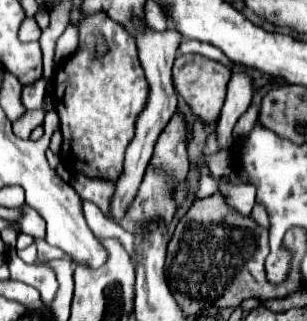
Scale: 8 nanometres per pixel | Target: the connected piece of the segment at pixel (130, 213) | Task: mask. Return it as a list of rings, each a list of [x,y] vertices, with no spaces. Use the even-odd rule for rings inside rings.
[[[175,114],[157,140],[153,158],[147,166],[143,184],[137,190],[137,196],[129,204],[125,216],[121,220],[113,220],[113,222],[117,222],[127,232],[135,232],[135,222],[139,222],[139,220],[147,222],[151,218],[161,216],[165,222],[171,222],[173,216],[175,216],[175,210],[177,210],[175,188],[179,188],[179,184],[185,182],[187,172],[189,172],[189,162],[187,162],[187,150],[185,150],[185,122],[183,122],[181,114]]]

